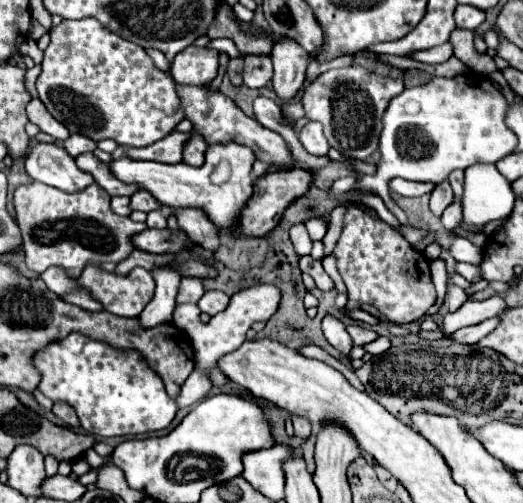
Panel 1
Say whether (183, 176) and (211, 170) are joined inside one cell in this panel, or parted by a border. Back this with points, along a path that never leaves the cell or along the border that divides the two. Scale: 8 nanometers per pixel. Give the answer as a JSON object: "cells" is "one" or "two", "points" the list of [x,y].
{"cells":"one","points":[[197,177]]}

